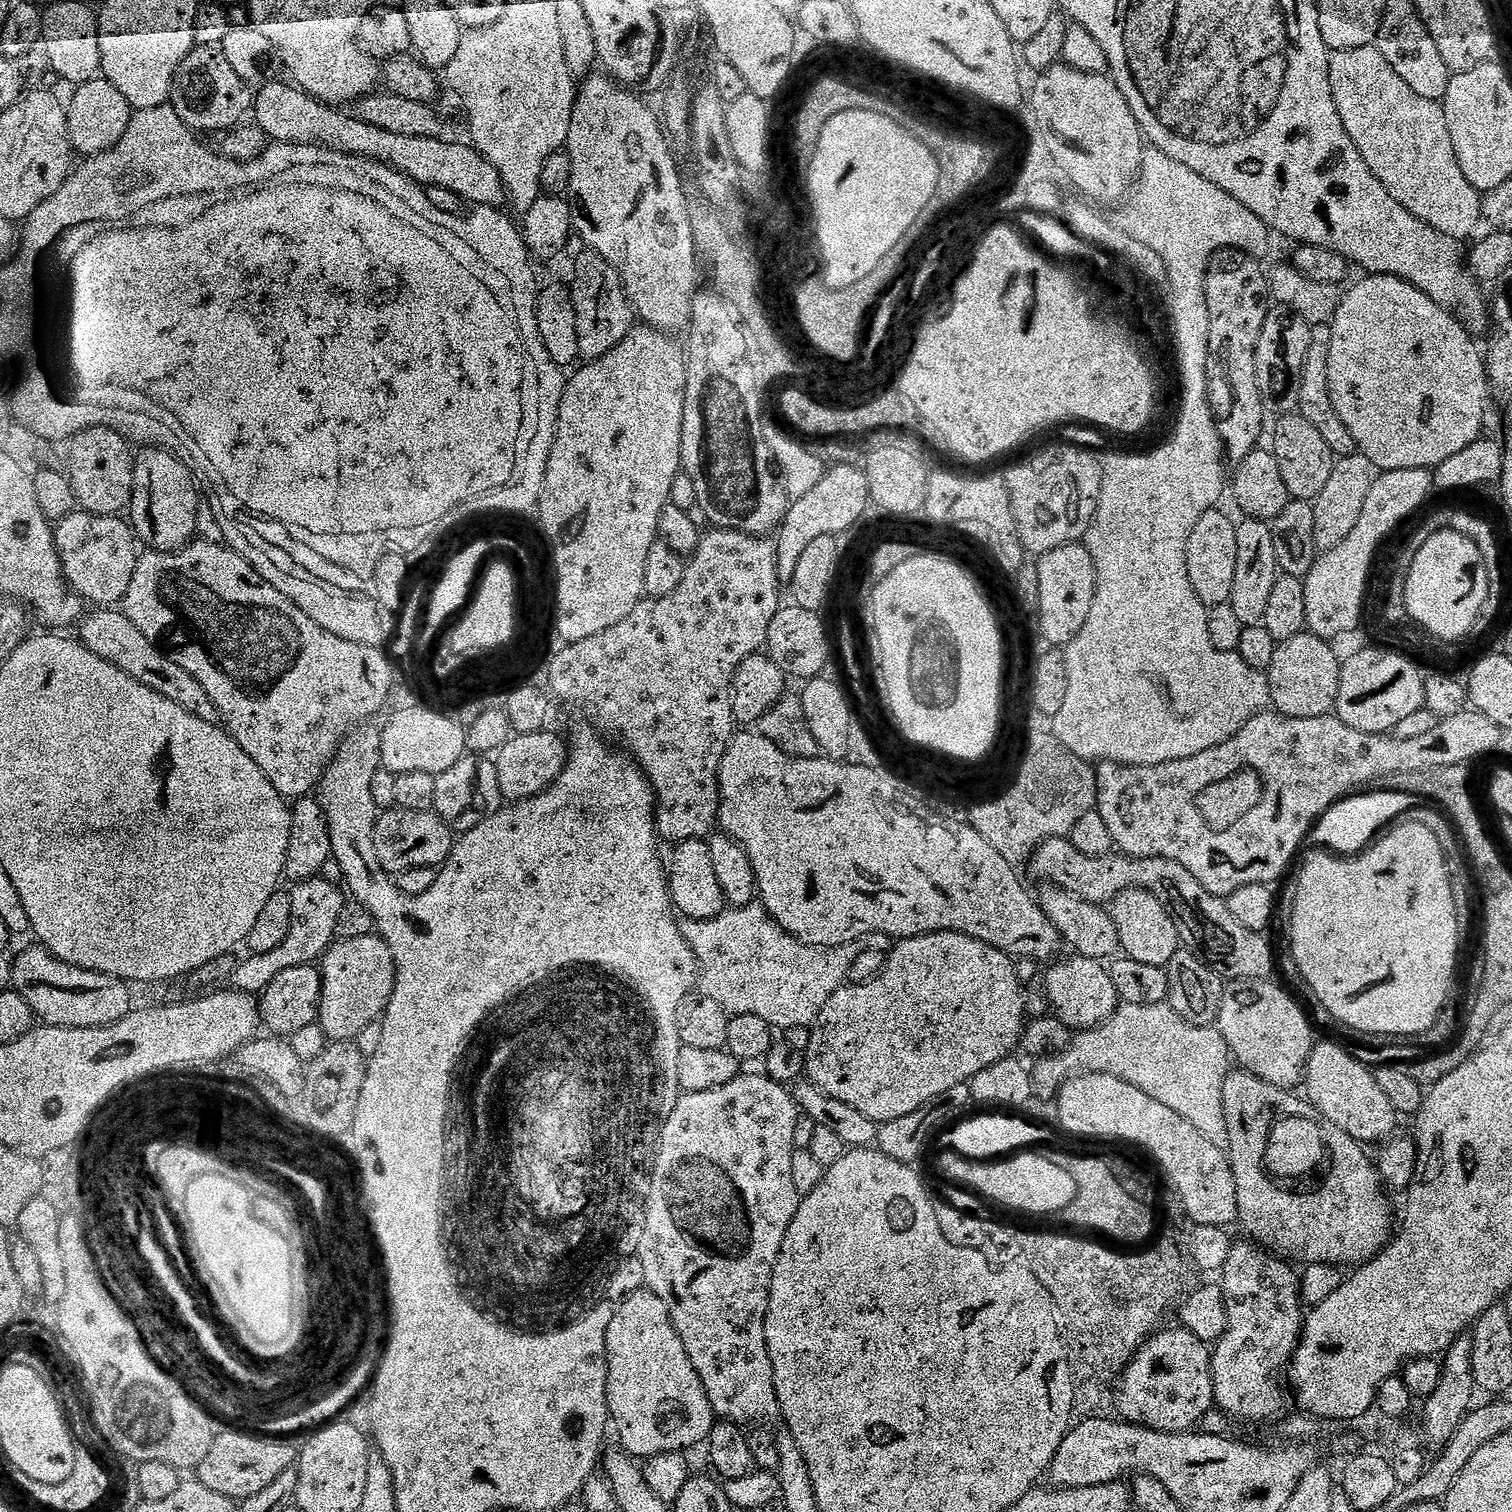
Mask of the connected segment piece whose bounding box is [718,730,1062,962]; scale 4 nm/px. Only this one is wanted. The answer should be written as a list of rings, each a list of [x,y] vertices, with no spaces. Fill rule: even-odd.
[[[744,730],[741,734],[733,735],[732,743],[728,745],[726,754],[722,758],[720,767],[720,819],[719,827],[727,835],[731,836],[746,850],[750,858],[750,866],[754,866],[756,875],[756,891],[759,903],[776,924],[786,930],[803,944],[813,944],[815,948],[837,948],[846,942],[854,942],[859,936],[865,936],[871,932],[877,932],[883,936],[893,938],[907,938],[910,936],[923,936],[925,932],[957,932],[966,934],[970,938],[978,938],[998,950],[1002,950],[1007,956],[1016,960],[1035,960],[1037,962],[1052,962],[1061,955],[1062,941],[1054,922],[1046,918],[1044,911],[1040,909],[1037,897],[1032,896],[1024,889],[1020,881],[1017,869],[978,830],[971,826],[933,826],[925,822],[917,813],[902,806],[898,799],[898,792],[892,789],[893,781],[883,771],[877,770],[867,763],[848,764],[831,758],[802,758],[795,760],[788,756],[778,746],[766,738],[762,738],[755,731]]]

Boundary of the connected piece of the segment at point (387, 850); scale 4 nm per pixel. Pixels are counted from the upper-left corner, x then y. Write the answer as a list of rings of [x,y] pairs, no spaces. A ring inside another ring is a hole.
[[[395,807],[389,812],[380,812],[375,824],[371,825],[371,836],[373,852],[371,855],[374,857],[379,871],[389,874],[415,868],[436,868],[443,865],[454,847],[452,829],[446,827],[437,818],[435,811],[415,812]]]

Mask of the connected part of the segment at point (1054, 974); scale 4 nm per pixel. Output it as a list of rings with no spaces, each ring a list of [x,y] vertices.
[[[1075,954],[1069,960],[1060,958],[1043,973],[1042,983],[1047,1007],[1051,1015],[1060,1019],[1066,1027],[1077,1033],[1087,1032],[1089,1028],[1098,1028],[1109,1020],[1121,1007],[1118,990],[1114,990],[1114,978],[1110,978],[1108,968],[1094,958]]]

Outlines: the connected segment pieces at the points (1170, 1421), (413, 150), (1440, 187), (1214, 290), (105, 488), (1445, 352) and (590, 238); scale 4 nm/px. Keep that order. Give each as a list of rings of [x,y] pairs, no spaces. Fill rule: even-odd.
[[[1175,1326],[1176,1328],[1168,1328],[1163,1332],[1163,1330],[1157,1331],[1155,1334],[1148,1337],[1145,1340],[1144,1345],[1136,1351],[1135,1356],[1133,1356],[1130,1363],[1128,1363],[1127,1368],[1120,1373],[1118,1377],[1118,1383],[1114,1388],[1114,1396],[1116,1392],[1116,1412],[1115,1415],[1119,1419],[1130,1423],[1130,1424],[1141,1424],[1143,1428],[1153,1428],[1159,1432],[1179,1432],[1181,1434],[1187,1433],[1208,1411],[1213,1411],[1216,1395],[1214,1394],[1214,1382],[1212,1381],[1212,1354],[1209,1345],[1202,1342],[1202,1338],[1194,1338],[1194,1334],[1190,1334],[1190,1330],[1186,1330],[1183,1326]]]
[[[291,82],[270,83],[265,83],[254,96],[254,124],[268,135],[269,141],[314,144],[331,149],[336,154],[345,152],[348,156],[365,156],[365,161],[385,164],[408,175],[417,186],[425,184],[428,188],[453,192],[469,200],[472,206],[496,208],[505,203],[505,189],[499,171],[471,143],[447,144],[447,139],[438,136],[409,138],[390,134],[390,130],[378,130],[378,126],[370,126],[339,107],[320,103]]]
[[[1375,46],[1332,52],[1328,61],[1330,90],[1334,90],[1338,114],[1342,114],[1342,126],[1346,126],[1346,134],[1350,134],[1354,146],[1358,146],[1358,154],[1366,158],[1366,166],[1370,166],[1374,178],[1386,186],[1390,198],[1451,240],[1464,242],[1467,236],[1475,237],[1476,227],[1482,224],[1482,196],[1474,186],[1470,186],[1470,182],[1466,182],[1466,174],[1462,174],[1462,166],[1458,166],[1454,142],[1450,142],[1450,129],[1446,127],[1443,103],[1418,98],[1418,94],[1414,94],[1398,74],[1394,74],[1390,62],[1382,58]]]
[[[1231,249],[1216,252],[1208,264],[1208,275],[1204,282],[1207,313],[1210,317],[1208,347],[1214,354],[1225,352],[1229,381],[1255,378],[1258,335],[1268,313],[1262,300],[1270,290],[1269,277],[1259,264],[1257,259],[1251,257],[1239,258]]]
[[[92,428],[79,432],[71,437],[72,449],[68,452],[68,468],[66,475],[72,487],[71,499],[75,507],[81,512],[88,512],[92,516],[119,517],[120,511],[127,509],[132,503],[132,487],[134,486],[134,452],[130,444],[118,432],[111,428]]]
[[[1368,274],[1352,289],[1345,291],[1340,298],[1340,305],[1330,323],[1332,325],[1332,341],[1330,342],[1330,398],[1334,402],[1334,410],[1338,410],[1338,418],[1346,422],[1346,430],[1354,434],[1354,442],[1359,455],[1365,456],[1372,463],[1373,469],[1393,472],[1394,470],[1410,470],[1411,468],[1427,468],[1434,470],[1446,458],[1466,450],[1466,446],[1481,439],[1484,428],[1484,411],[1490,405],[1490,389],[1488,387],[1488,370],[1485,357],[1476,349],[1477,341],[1464,329],[1463,324],[1452,313],[1440,308],[1422,290],[1412,284],[1399,280],[1396,276],[1377,276]]]
[[[593,74],[579,85],[566,143],[573,164],[567,191],[572,205],[572,227],[591,251],[614,266],[633,313],[639,319],[641,316],[647,327],[665,334],[683,333],[691,322],[692,300],[698,293],[694,234],[683,198],[682,173],[676,169],[676,160],[668,149],[669,137],[657,113],[652,113],[640,100],[643,99],[639,95],[604,74]]]

